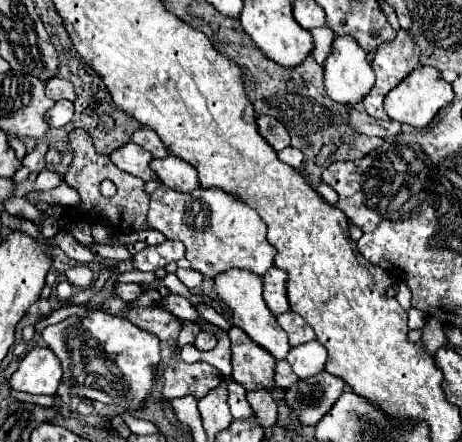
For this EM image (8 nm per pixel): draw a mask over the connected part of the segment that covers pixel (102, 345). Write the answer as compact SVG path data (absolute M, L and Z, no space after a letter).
M101 309L89 311L85 317L69 317L57 325L49 325L43 331L43 339L47 341L47 347L61 359L63 365L63 381L71 389L71 395L77 393L77 397L87 397L91 401L123 407L129 411L137 411L143 407L145 399L153 391L155 383L155 369L161 361L161 349L159 339L155 335L135 327L131 321L123 317L109 315Z

